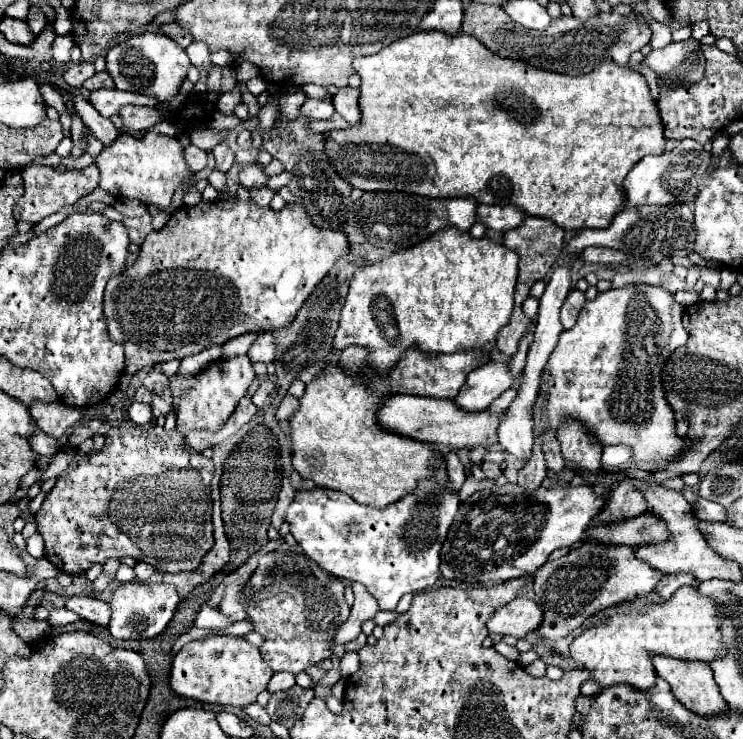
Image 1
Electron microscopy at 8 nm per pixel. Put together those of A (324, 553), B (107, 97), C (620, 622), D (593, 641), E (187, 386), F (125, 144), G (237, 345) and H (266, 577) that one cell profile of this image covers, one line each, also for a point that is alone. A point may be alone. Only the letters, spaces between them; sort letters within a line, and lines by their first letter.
A
B
C D
E
F
G
H

